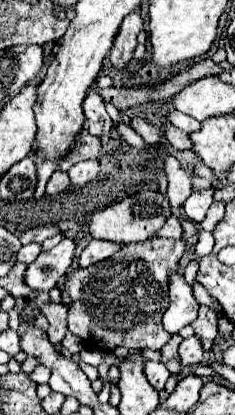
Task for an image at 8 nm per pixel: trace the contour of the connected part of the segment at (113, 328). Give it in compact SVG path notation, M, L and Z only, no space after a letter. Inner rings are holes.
M151 239L149 243L133 243L129 247L121 247L117 255L95 263L87 269L77 269L69 277L65 285L65 293L73 299L69 307L69 331L83 339L85 345L101 351L113 351L115 347L127 347L127 349L151 349L159 351L167 341L169 333L161 327L161 317L165 309L169 307L169 277L177 273L179 261L185 253L185 243L179 239Z

